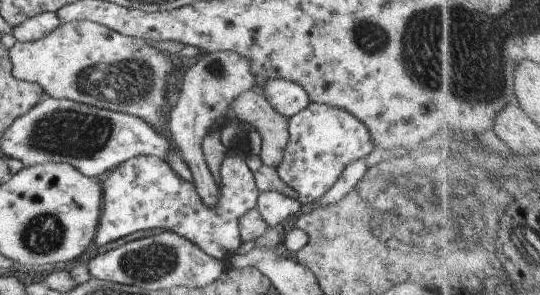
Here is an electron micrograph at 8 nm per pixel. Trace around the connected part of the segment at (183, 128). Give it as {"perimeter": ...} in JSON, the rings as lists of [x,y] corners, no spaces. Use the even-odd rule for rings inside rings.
{"perimeter":[[[219,51],[203,55],[184,72],[177,101],[173,110],[169,112],[167,128],[173,138],[176,153],[191,171],[194,189],[201,202],[210,209],[217,206],[218,190],[203,160],[201,140],[215,121],[231,116],[232,100],[240,95],[240,92],[257,88],[260,80],[252,75],[251,68],[248,59],[232,52]]]}

